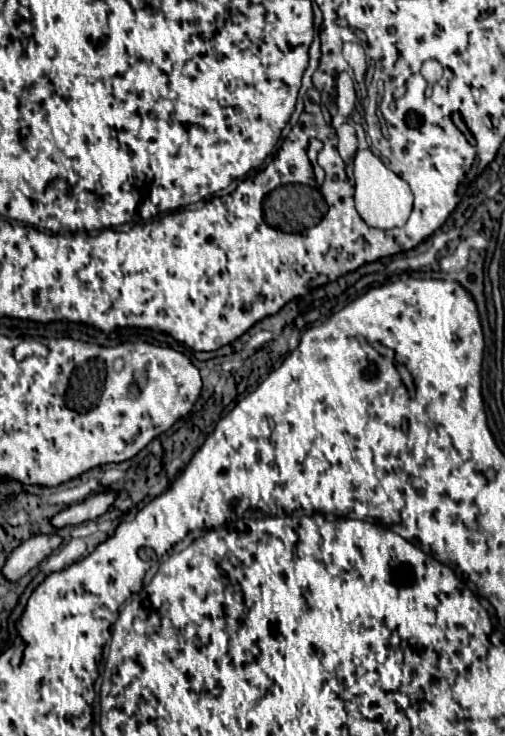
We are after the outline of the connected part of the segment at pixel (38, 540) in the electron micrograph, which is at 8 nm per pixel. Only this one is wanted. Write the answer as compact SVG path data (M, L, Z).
M36 534L30 540L22 542L6 560L2 574L8 580L18 580L36 568L44 558L48 558L62 544L58 534Z

